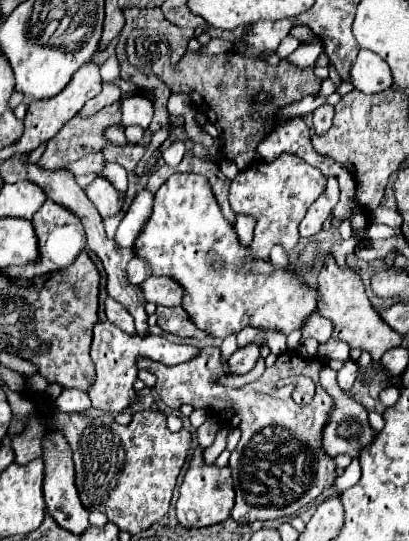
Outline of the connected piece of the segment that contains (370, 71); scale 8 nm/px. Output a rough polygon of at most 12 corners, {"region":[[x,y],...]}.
{"region":[[361,49],[349,81],[361,93],[393,85],[387,63]]}

